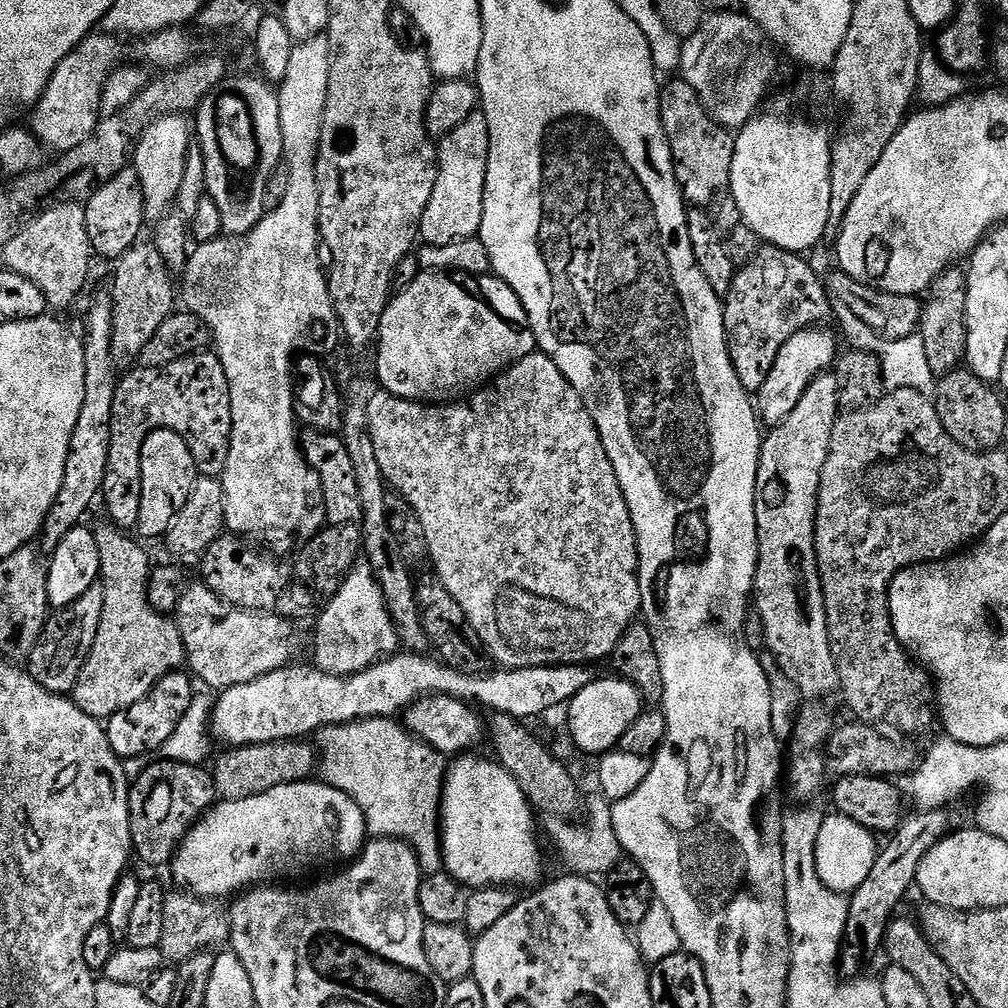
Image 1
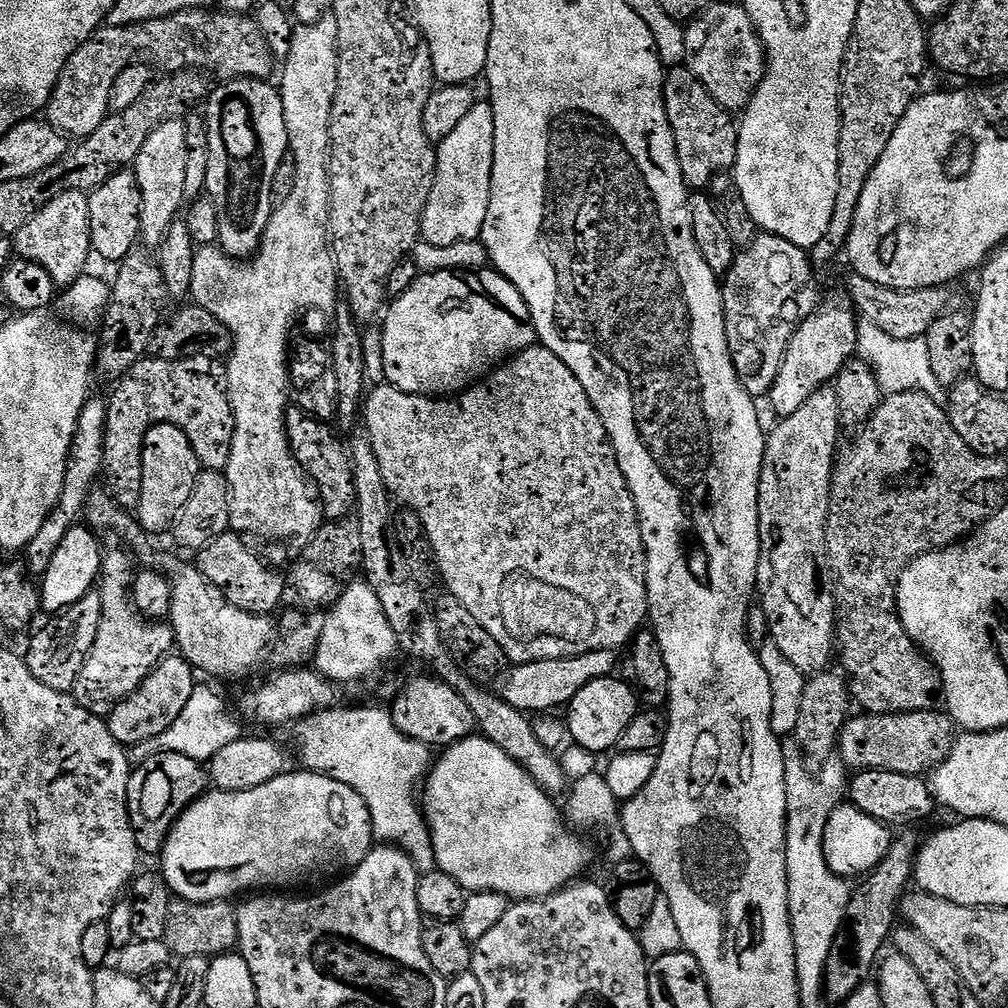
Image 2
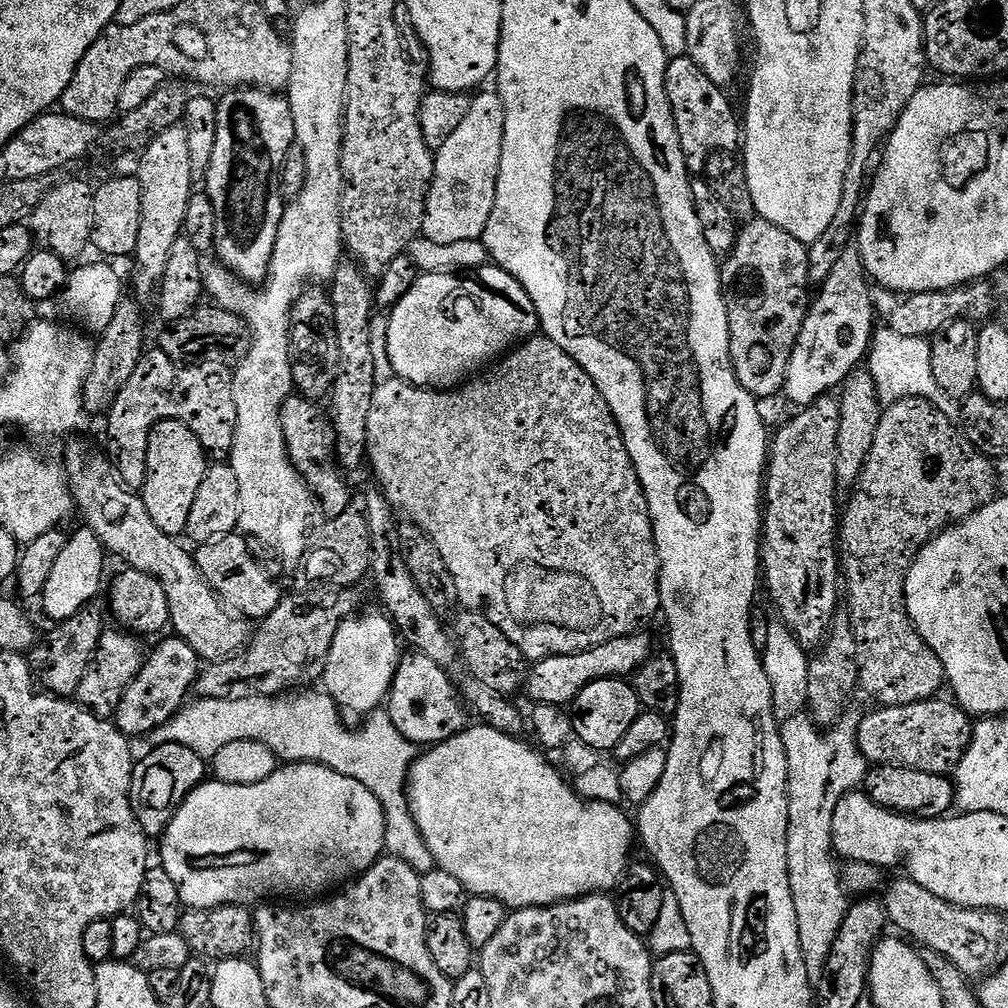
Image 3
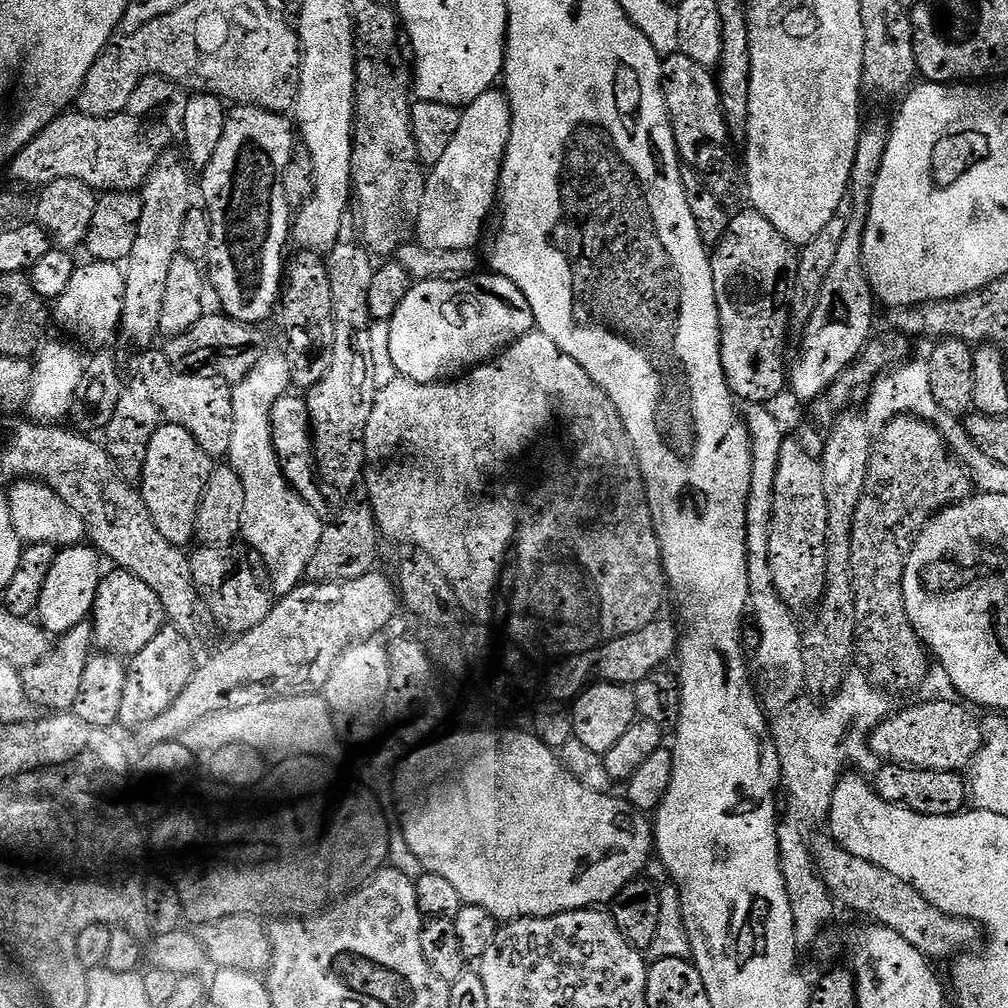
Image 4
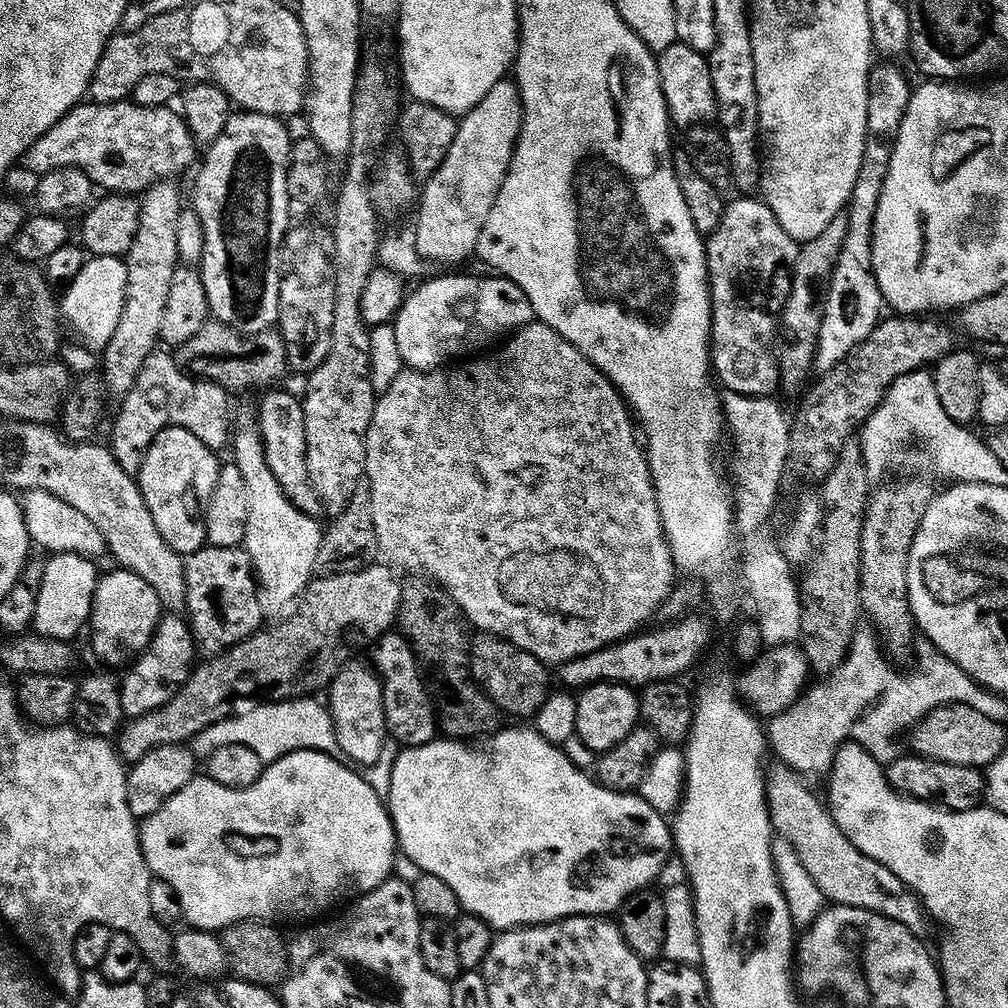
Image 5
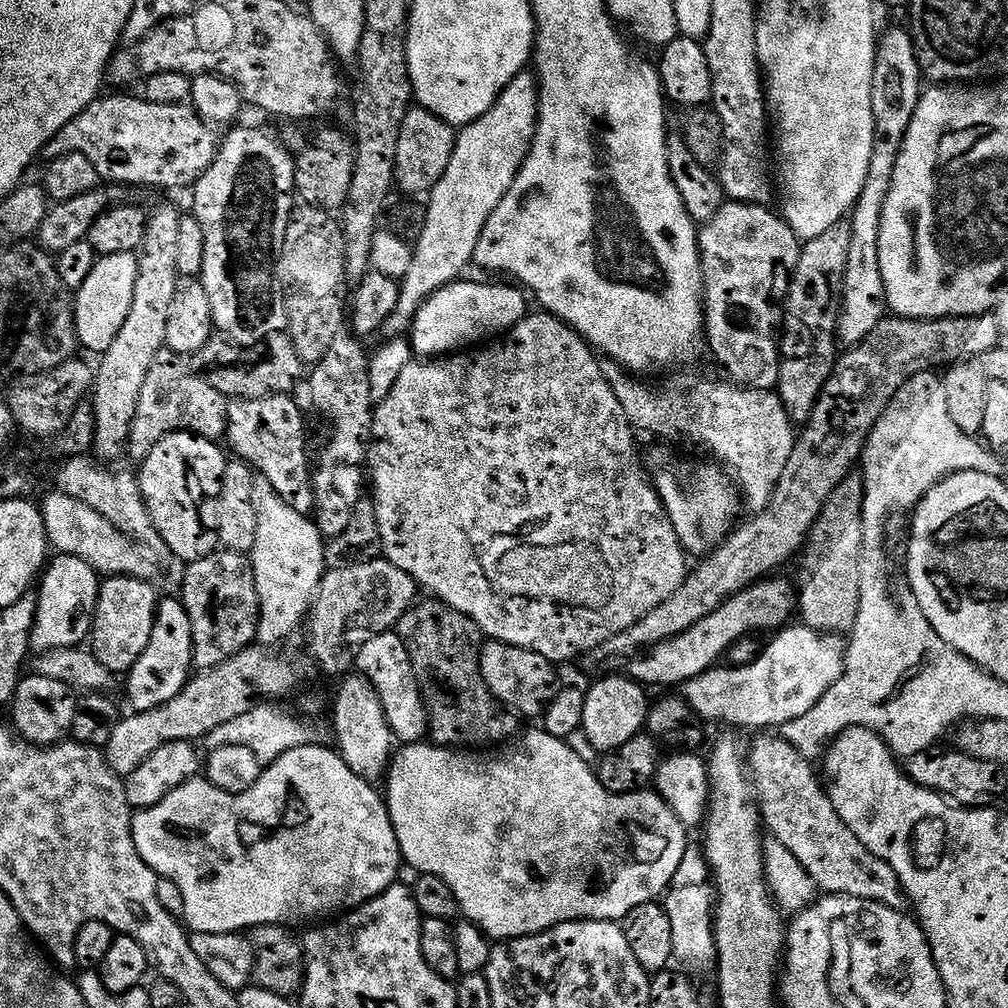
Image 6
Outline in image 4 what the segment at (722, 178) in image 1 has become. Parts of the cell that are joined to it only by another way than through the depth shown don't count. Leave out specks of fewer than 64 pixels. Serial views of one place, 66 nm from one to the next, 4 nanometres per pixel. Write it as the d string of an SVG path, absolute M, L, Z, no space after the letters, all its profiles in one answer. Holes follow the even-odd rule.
M677 54L663 57L660 65L660 83L664 89L664 101L668 107L668 117L674 130L676 150L681 157L688 158L703 144L720 146L728 136L730 125L720 107L720 89L715 75L707 67L694 62L689 56Z

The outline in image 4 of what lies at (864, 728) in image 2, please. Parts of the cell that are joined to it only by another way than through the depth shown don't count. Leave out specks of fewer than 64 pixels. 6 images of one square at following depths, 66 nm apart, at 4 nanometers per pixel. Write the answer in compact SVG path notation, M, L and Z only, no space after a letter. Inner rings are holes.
M928 700L925 704L916 704L901 712L893 711L873 730L868 738L868 747L880 762L931 772L963 773L980 753L984 730L978 716L976 720L972 713L975 711L960 704L952 700Z

